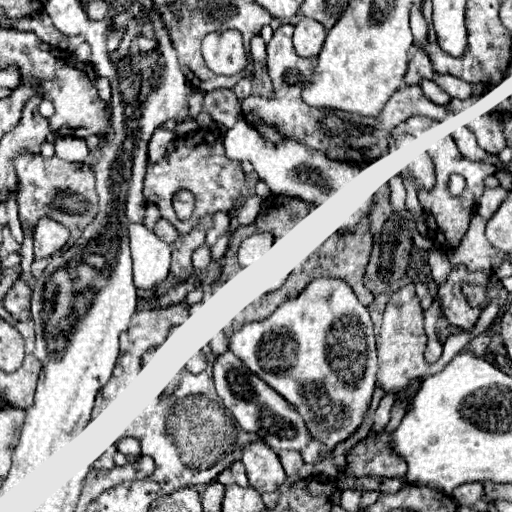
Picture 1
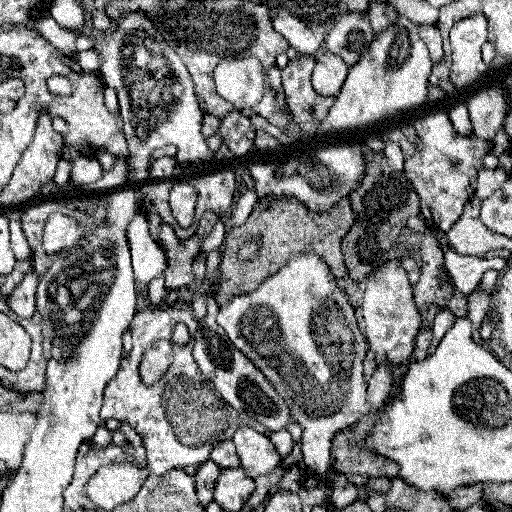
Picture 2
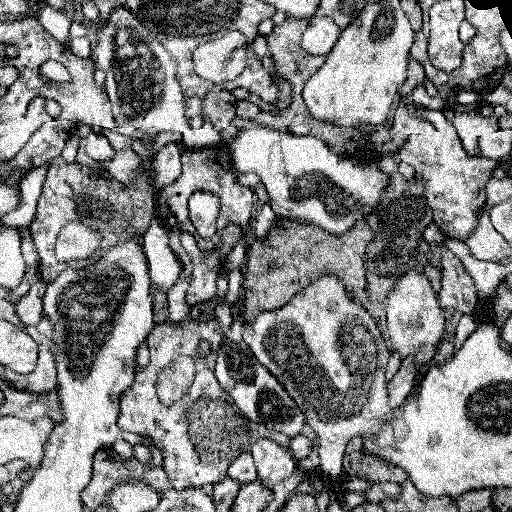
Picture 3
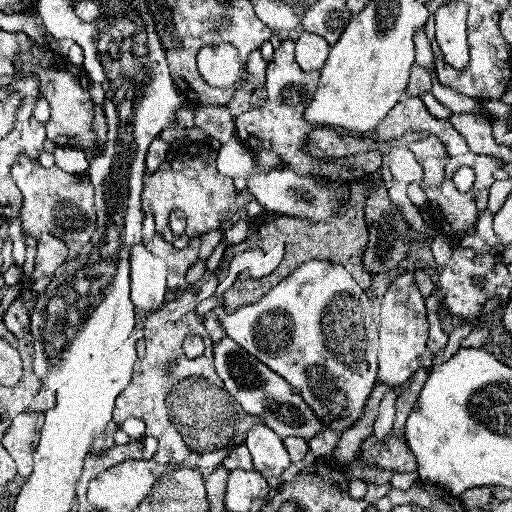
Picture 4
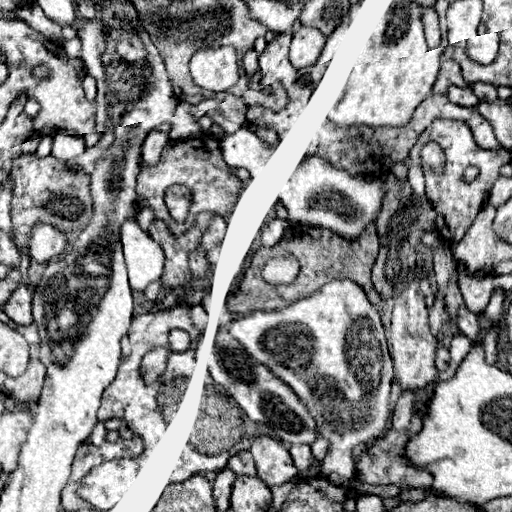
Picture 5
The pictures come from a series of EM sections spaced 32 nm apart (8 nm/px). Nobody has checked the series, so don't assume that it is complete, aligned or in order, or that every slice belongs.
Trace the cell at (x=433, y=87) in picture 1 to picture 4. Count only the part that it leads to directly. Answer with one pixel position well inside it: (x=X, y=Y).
(x=434, y=106)

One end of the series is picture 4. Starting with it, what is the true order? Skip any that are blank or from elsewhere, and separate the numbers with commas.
4, 1, 5, 2, 3

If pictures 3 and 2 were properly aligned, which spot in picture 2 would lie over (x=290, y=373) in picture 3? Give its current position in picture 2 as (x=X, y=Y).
(x=267, y=361)

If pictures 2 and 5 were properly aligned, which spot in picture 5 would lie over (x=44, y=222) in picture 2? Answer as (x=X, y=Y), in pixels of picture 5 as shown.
(x=31, y=232)

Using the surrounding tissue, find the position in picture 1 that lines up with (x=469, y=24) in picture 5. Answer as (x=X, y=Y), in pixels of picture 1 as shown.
(x=454, y=10)

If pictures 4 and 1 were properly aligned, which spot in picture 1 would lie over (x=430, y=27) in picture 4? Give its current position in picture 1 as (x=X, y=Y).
(x=428, y=13)

